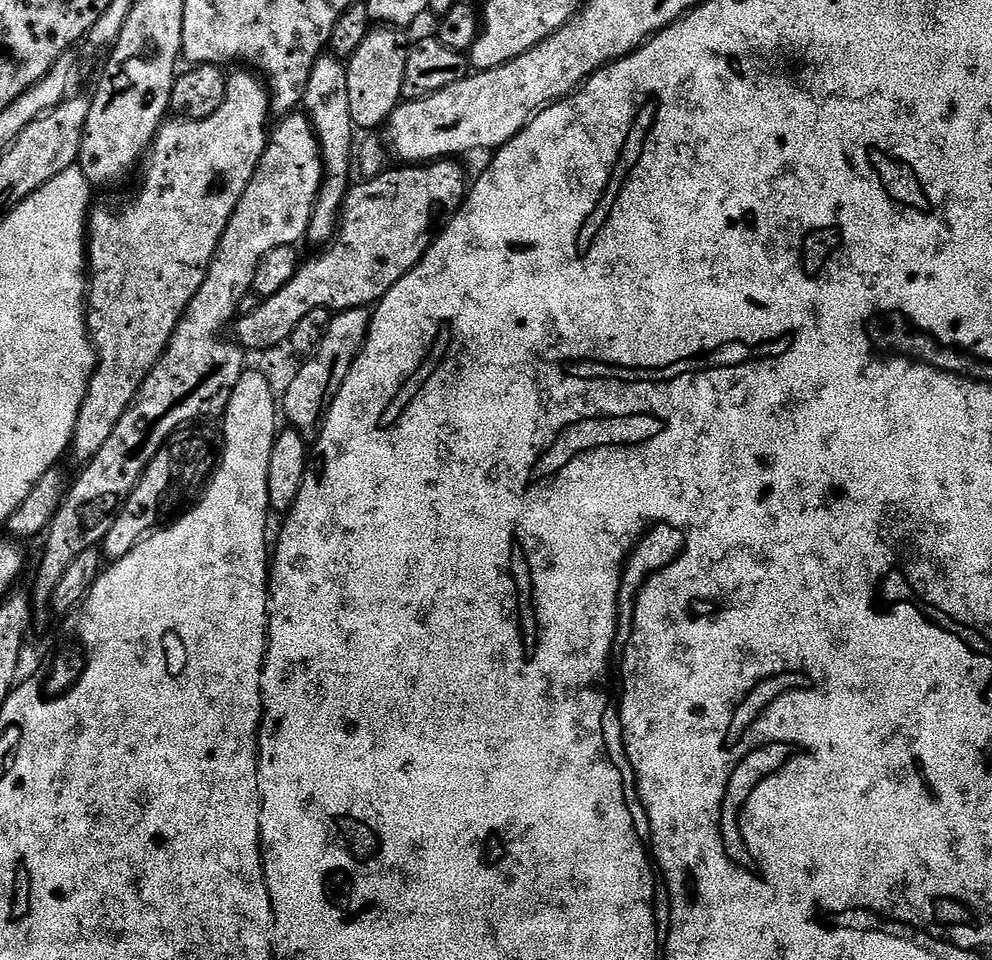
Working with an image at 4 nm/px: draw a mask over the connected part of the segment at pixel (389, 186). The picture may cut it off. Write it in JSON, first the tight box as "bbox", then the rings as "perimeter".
{"bbox":[234,158,464,354],"perimeter":[[[452,158],[424,162],[419,166],[400,167],[404,168],[396,168],[393,172],[385,170],[379,176],[365,179],[362,184],[353,183],[349,187],[338,217],[338,227],[327,247],[317,251],[320,252],[317,256],[312,256],[309,260],[307,257],[300,269],[292,275],[290,282],[278,290],[278,294],[261,299],[254,314],[246,314],[235,321],[234,332],[236,328],[241,348],[249,353],[265,354],[280,345],[287,345],[292,339],[294,326],[298,326],[298,322],[302,322],[310,310],[327,308],[335,314],[351,308],[371,309],[428,253],[434,233],[455,216],[464,202],[464,168]]]}

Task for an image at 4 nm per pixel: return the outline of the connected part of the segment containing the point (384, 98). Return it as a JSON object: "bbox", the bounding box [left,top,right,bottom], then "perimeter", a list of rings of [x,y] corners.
{"bbox":[346,26,408,129],"perimeter":[[[391,26],[373,27],[362,38],[358,50],[346,61],[346,83],[350,94],[350,118],[357,129],[387,125],[394,109],[402,102],[402,82],[406,72],[408,48],[399,31]]]}

